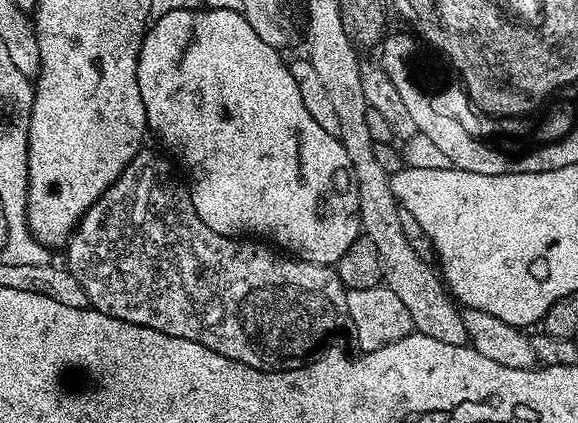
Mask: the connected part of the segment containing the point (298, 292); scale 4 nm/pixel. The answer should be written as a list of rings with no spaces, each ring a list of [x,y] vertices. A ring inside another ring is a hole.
[[[149,147],[142,148],[141,152],[135,155],[135,159],[129,161],[129,166],[121,173],[121,178],[111,187],[107,187],[104,195],[81,217],[77,228],[69,237],[65,251],[65,257],[69,260],[67,268],[75,275],[79,287],[83,287],[83,291],[87,293],[87,299],[92,308],[120,321],[151,327],[155,331],[159,331],[163,335],[171,335],[175,339],[191,339],[191,343],[203,343],[203,347],[207,347],[227,359],[235,359],[247,367],[270,371],[297,369],[300,365],[306,364],[322,348],[320,345],[332,333],[348,334],[353,328],[351,315],[347,311],[347,299],[345,298],[347,290],[341,284],[336,268],[328,265],[316,265],[310,261],[282,255],[276,248],[257,239],[224,237],[219,235],[219,231],[211,231],[211,227],[207,227],[207,223],[203,223],[203,219],[199,219],[189,198],[189,190],[183,184],[182,178],[180,181],[169,170],[168,163],[159,154],[152,153]]]

